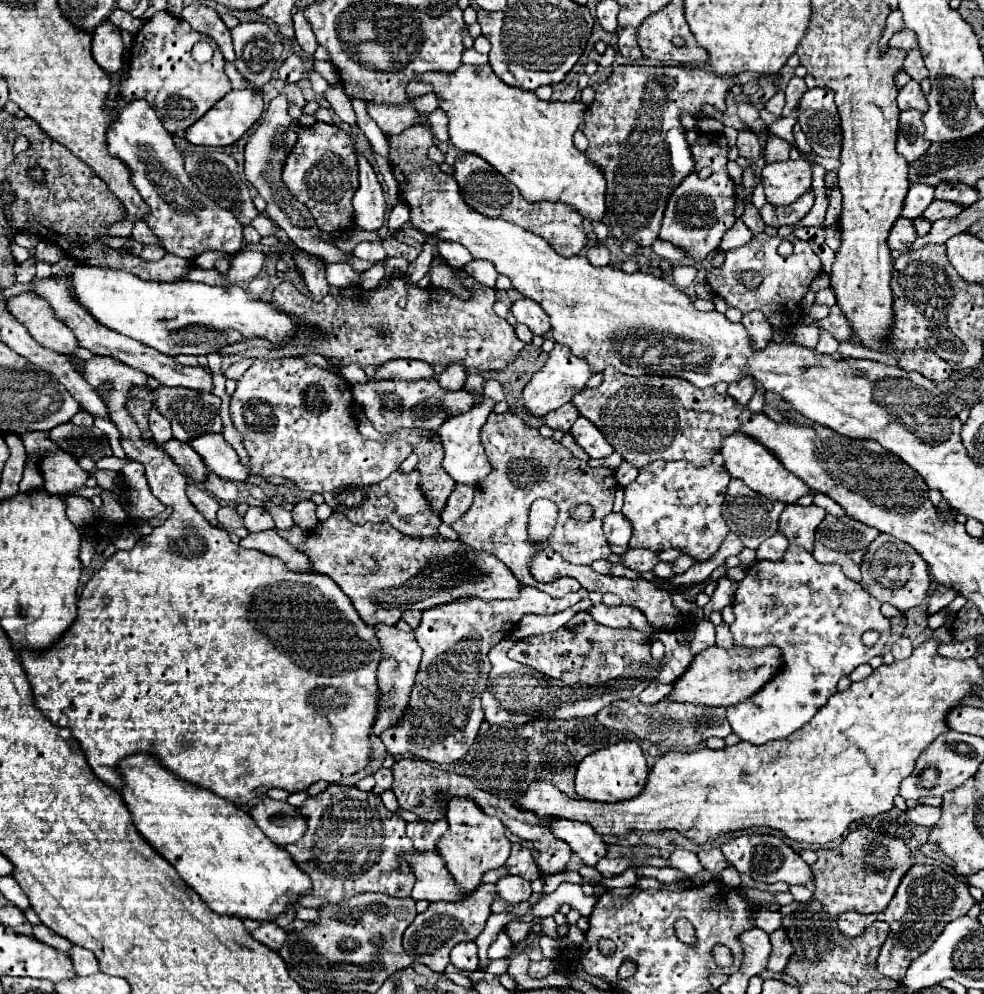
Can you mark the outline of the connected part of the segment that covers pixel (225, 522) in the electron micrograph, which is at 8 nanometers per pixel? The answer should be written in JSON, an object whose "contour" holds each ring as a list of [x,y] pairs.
{"contour":[[[221,506],[219,512],[217,512],[217,518],[219,518],[221,528],[225,528],[225,530],[229,530],[229,532],[235,532],[235,534],[241,536],[241,538],[249,534],[247,528],[245,528],[245,524],[243,524],[243,518],[237,514],[235,508],[231,508],[231,506]]]}

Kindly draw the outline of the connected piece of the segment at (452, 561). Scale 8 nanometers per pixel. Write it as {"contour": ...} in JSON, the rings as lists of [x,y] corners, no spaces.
{"contour":[[[333,512],[329,520],[319,524],[309,534],[307,544],[299,550],[307,552],[313,568],[333,578],[349,598],[351,586],[355,586],[351,602],[365,624],[381,622],[371,620],[371,614],[375,610],[373,600],[375,596],[381,596],[385,590],[383,586],[417,586],[417,592],[423,592],[425,596],[425,608],[453,602],[463,596],[479,596],[483,600],[517,598],[517,578],[503,566],[503,562],[491,558],[487,552],[477,552],[473,548],[465,550],[465,544],[459,540],[443,538],[441,542],[427,542],[409,538],[391,524],[351,524],[339,512]]]}

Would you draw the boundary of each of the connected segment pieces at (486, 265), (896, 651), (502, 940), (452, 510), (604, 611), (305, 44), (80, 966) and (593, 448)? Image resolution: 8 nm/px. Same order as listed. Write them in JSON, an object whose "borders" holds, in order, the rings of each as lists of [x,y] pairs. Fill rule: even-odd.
{"borders":[[[[473,260],[463,270],[469,276],[473,276],[477,282],[481,282],[483,286],[489,286],[489,288],[495,288],[495,282],[499,278],[495,266],[491,262],[487,262],[487,260]]],[[[901,636],[901,638],[891,646],[891,652],[893,652],[895,660],[903,660],[903,658],[907,658],[907,656],[911,654],[911,650],[913,650],[911,640],[905,638],[905,636]]],[[[501,930],[495,942],[493,942],[491,948],[489,948],[489,958],[505,958],[509,946],[511,946],[511,940],[509,940],[509,936],[507,936],[506,932]]],[[[459,484],[453,488],[453,492],[449,494],[449,500],[447,500],[447,506],[443,508],[445,512],[441,514],[441,520],[447,526],[455,524],[455,520],[459,520],[463,512],[467,512],[467,508],[473,502],[473,490],[475,488],[471,488],[471,486],[459,486]]],[[[597,604],[591,610],[591,616],[595,618],[595,622],[603,624],[603,626],[611,626],[611,628],[635,628],[639,632],[643,632],[649,640],[655,638],[653,628],[649,626],[645,614],[639,608],[633,606],[603,606]]],[[[305,6],[299,8],[295,14],[293,14],[293,22],[295,22],[295,38],[297,42],[301,44],[303,52],[307,54],[307,58],[313,58],[313,52],[317,50],[317,40],[315,40],[315,34],[311,30],[311,24],[307,22],[305,18]]],[[[73,946],[73,950],[71,950],[69,956],[73,960],[73,966],[75,966],[77,976],[91,976],[91,974],[97,974],[99,972],[99,960],[95,958],[95,954],[91,950]]],[[[583,416],[577,418],[577,422],[571,428],[571,434],[575,436],[577,444],[589,454],[589,458],[605,458],[613,452],[611,444],[597,430],[597,426],[593,422],[589,422],[587,418],[583,418]]]]}

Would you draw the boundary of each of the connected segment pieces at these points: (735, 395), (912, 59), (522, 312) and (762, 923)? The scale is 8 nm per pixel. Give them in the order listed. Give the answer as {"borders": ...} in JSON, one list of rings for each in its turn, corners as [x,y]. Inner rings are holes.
{"borders":[[[[743,378],[743,382],[729,384],[727,394],[729,394],[739,406],[747,406],[747,402],[751,400],[751,396],[755,394],[755,384],[751,382],[751,378]]],[[[911,50],[907,52],[907,58],[905,58],[905,64],[903,64],[903,70],[917,82],[925,80],[929,74],[927,74],[927,68],[923,66],[923,58],[919,54],[919,50]]],[[[521,298],[517,302],[513,302],[513,308],[511,308],[513,316],[517,322],[529,326],[529,330],[533,334],[539,334],[543,336],[545,332],[551,330],[551,318],[547,316],[547,312],[533,300],[527,300],[527,298]]],[[[763,910],[763,914],[759,914],[759,918],[755,918],[755,926],[765,932],[773,932],[773,930],[781,928],[781,920],[783,920],[783,916],[779,912]]]]}

